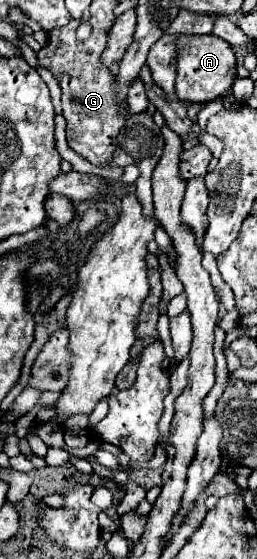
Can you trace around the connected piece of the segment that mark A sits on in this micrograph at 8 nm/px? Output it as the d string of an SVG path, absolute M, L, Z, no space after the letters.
M180 35L178 45L178 77L176 97L184 103L208 103L230 91L236 79L236 57L232 47L214 35Z

